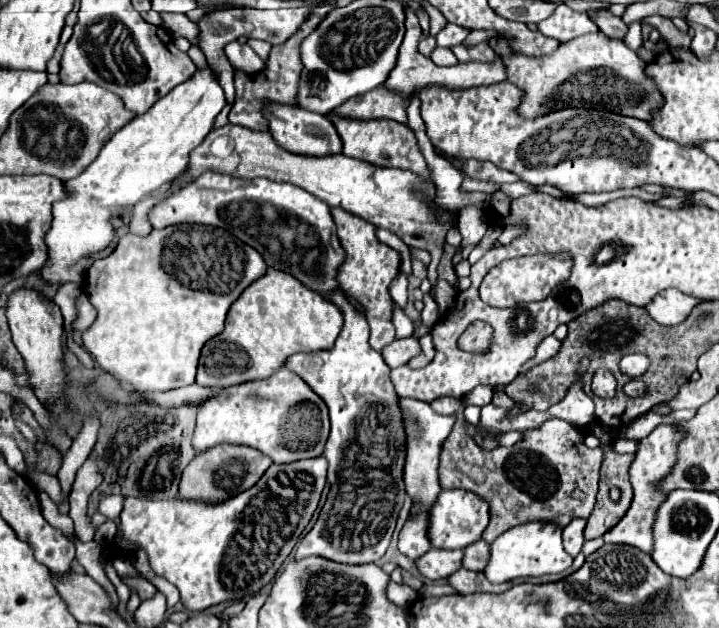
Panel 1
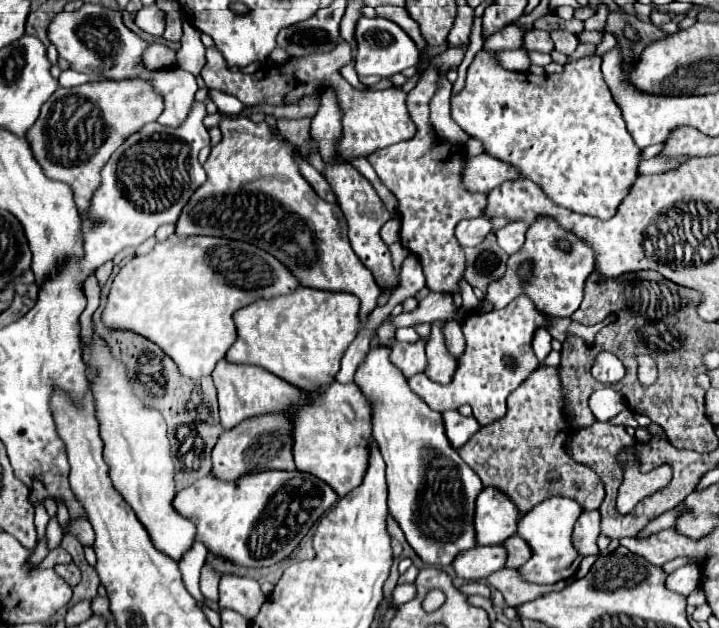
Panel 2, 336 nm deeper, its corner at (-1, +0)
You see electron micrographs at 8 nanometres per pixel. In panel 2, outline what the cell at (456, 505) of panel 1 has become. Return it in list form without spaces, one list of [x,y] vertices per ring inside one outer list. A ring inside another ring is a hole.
[[[483,488],[475,500],[475,538],[477,544],[491,546],[503,544],[517,530],[519,510],[515,504],[497,488]]]

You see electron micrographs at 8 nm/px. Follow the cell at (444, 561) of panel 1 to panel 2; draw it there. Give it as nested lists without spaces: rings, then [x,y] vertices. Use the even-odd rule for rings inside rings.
[[[475,546],[465,550],[451,564],[455,574],[463,580],[485,580],[505,564],[505,548],[499,546]]]

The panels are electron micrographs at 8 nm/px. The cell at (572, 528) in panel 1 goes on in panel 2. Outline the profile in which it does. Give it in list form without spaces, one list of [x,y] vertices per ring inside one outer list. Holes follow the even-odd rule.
[[[599,510],[581,512],[579,520],[575,522],[571,542],[581,556],[597,556],[597,536],[599,536]]]

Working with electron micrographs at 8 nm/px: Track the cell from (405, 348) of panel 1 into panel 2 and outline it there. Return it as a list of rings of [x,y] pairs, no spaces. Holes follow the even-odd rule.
[[[419,338],[417,342],[397,342],[391,350],[391,362],[401,368],[405,378],[411,378],[417,372],[423,372],[427,368],[427,346],[429,338]]]

